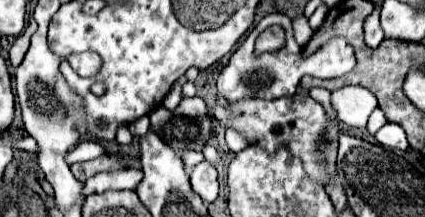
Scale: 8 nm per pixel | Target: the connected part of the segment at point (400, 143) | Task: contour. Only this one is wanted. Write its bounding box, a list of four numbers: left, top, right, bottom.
[376,123,408,151]

